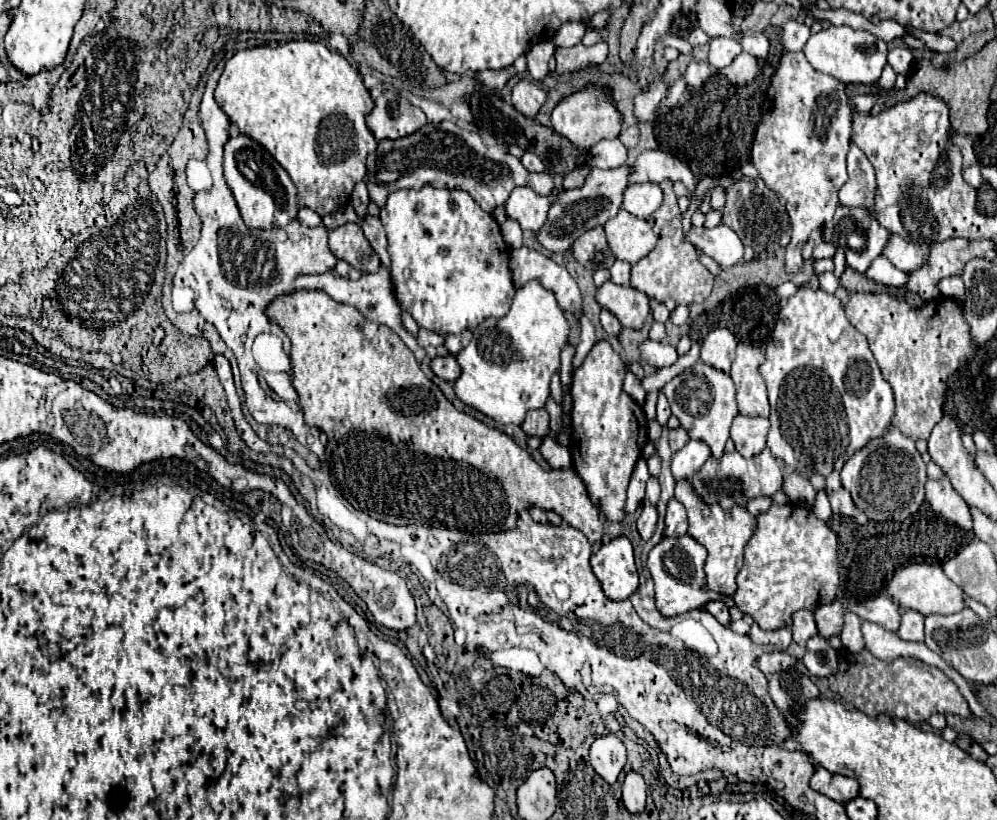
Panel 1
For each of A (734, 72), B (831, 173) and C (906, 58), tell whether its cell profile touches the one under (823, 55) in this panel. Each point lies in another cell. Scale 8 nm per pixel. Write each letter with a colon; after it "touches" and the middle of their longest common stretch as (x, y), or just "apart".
A: apart
B: touches (821, 71)
C: touches (887, 54)

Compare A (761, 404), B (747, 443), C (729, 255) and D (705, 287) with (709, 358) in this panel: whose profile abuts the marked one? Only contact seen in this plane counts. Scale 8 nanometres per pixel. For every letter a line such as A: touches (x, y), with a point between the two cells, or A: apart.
A: touches (734, 357)
B: apart
C: apart
D: apart

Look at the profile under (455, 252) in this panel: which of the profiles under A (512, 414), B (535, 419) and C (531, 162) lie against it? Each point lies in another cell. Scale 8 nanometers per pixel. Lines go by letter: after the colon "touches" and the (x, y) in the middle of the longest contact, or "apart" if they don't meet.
A: touches (497, 317)
B: apart
C: apart

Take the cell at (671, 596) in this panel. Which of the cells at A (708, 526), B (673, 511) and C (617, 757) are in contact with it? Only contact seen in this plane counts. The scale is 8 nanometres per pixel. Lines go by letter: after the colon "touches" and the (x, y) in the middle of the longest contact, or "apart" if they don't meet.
A: touches (703, 564)
B: touches (676, 535)
C: apart

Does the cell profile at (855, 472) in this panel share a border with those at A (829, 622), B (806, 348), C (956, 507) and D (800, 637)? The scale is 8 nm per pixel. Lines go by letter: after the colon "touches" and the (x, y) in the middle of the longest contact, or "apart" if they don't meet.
A: apart
B: touches (865, 445)
C: touches (923, 490)
D: apart

